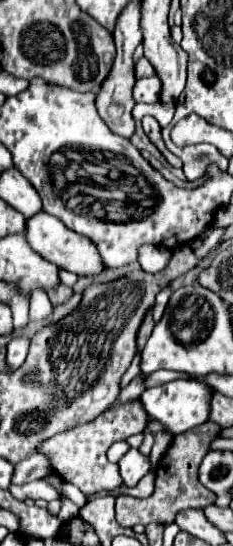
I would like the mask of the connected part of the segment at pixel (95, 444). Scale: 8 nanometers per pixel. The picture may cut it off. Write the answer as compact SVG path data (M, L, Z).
M127 401L123 405L113 405L107 411L103 411L99 417L95 417L89 423L75 425L67 431L61 431L53 435L51 439L43 441L37 447L37 453L45 455L49 459L51 469L63 479L73 485L77 485L85 495L97 493L97 491L109 491L121 487L121 475L119 467L109 463L107 449L117 443L125 441L131 435L143 433L147 427L147 411L141 401Z

